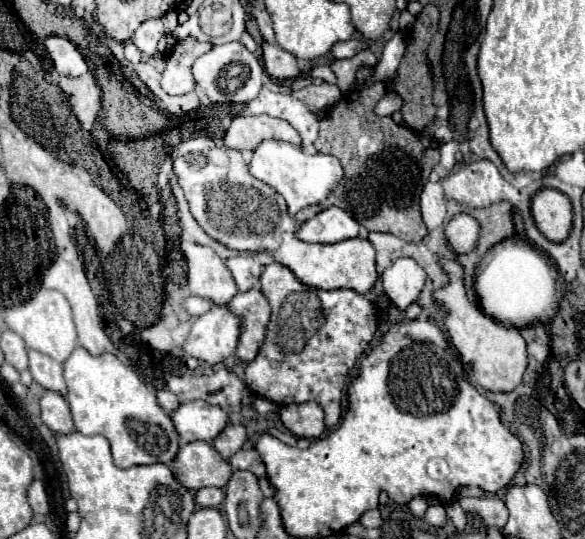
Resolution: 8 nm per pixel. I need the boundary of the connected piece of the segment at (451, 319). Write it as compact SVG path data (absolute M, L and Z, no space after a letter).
M442 261L442 267L450 275L450 285L434 291L434 297L446 309L446 331L450 335L452 345L458 349L462 363L470 369L478 381L478 385L486 391L512 391L522 383L522 375L528 367L526 343L518 329L504 327L492 317L484 315L484 311L466 297L462 283L462 267L456 261Z

